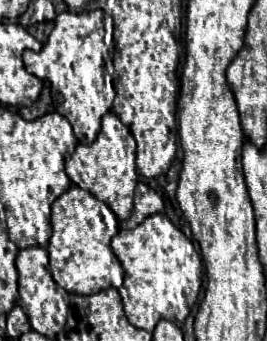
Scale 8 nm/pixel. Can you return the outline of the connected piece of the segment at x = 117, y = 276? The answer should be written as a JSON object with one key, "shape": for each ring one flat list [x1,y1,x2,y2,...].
{"shape":[[72,185,64,195,60,195,52,203,52,219,50,221,52,221,52,237,48,243,48,257,50,257,48,269,60,287,64,287,70,293,78,293,78,295,92,295,92,293,108,289,108,287,116,287,116,289,122,287,124,270,110,249,111,239,120,230,119,224,122,221,116,217,116,213,106,203,96,199,92,193]]}

